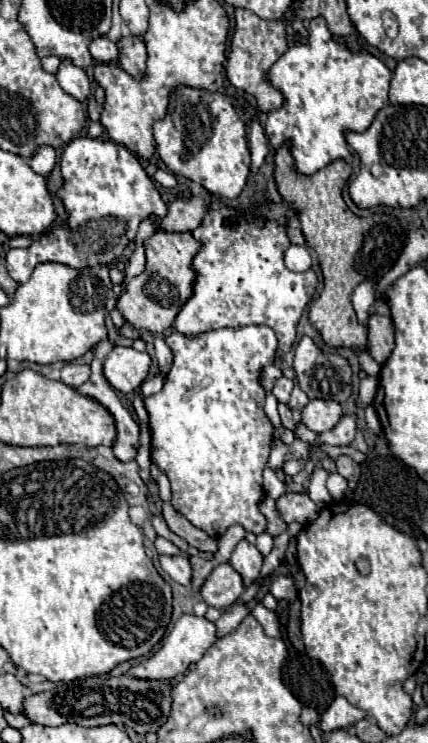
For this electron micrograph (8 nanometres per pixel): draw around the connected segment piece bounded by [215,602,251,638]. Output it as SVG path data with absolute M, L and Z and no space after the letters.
M235 602L231 608L223 610L221 618L215 622L217 628L219 628L219 638L225 636L225 634L229 634L229 632L233 632L249 612L251 612L251 610L247 608L245 602Z

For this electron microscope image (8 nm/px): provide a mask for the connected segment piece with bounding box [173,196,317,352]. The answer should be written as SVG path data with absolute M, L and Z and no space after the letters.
M211 196L209 212L201 226L193 230L193 236L203 242L203 248L193 260L197 272L193 296L173 324L177 332L201 336L203 332L227 326L265 324L277 334L279 350L289 352L293 348L297 322L317 288L317 274L313 268L291 272L283 262L283 254L291 246L283 218L289 220L297 216L295 210L291 210L287 202L267 202L265 208L269 208L265 222L249 222L247 218L253 216L253 208L237 210L227 206L219 196Z

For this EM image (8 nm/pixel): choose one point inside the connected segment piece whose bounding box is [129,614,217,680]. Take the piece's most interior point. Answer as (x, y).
(191, 636)

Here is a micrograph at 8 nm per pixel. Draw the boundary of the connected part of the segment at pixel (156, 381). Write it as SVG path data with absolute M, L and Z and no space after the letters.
M155 374L155 376L147 378L147 380L141 384L141 388L139 388L139 396L145 400L147 396L159 392L161 388L163 388L163 376L161 376L161 374Z

